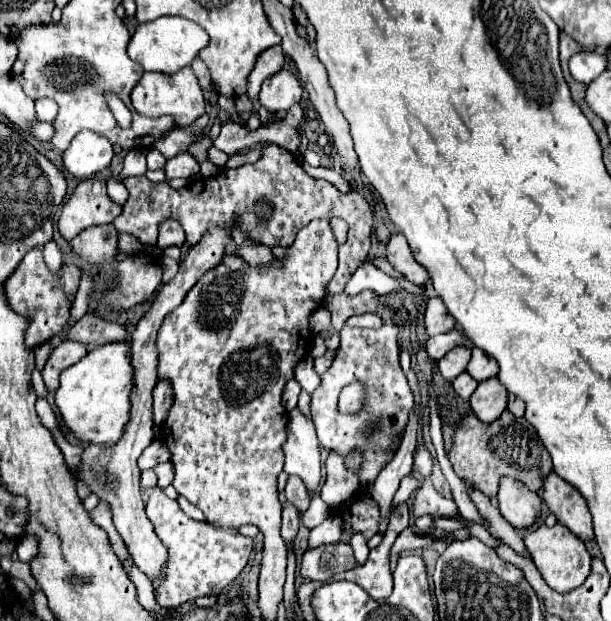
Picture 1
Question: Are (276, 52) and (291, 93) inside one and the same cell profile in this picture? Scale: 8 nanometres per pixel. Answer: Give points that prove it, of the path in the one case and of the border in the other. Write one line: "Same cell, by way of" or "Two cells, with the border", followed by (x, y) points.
Two cells, with the border (262, 106), (258, 96), (263, 81), (287, 67)

